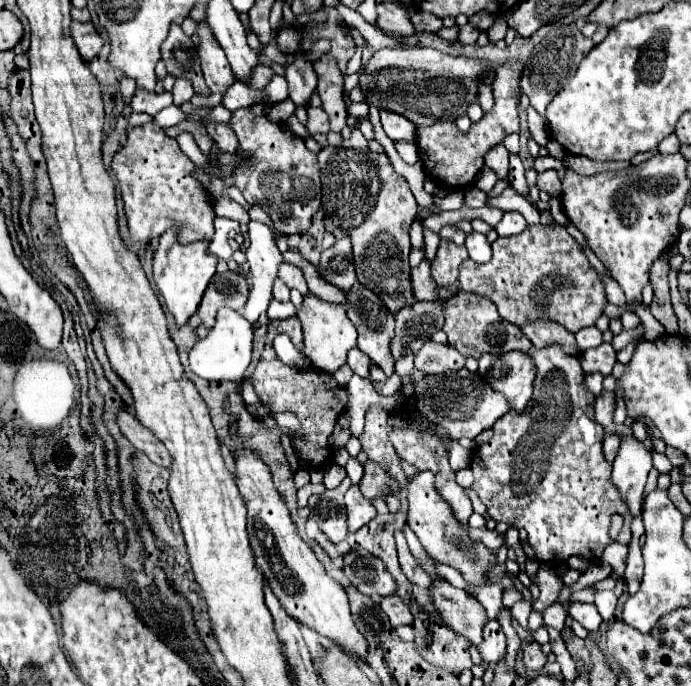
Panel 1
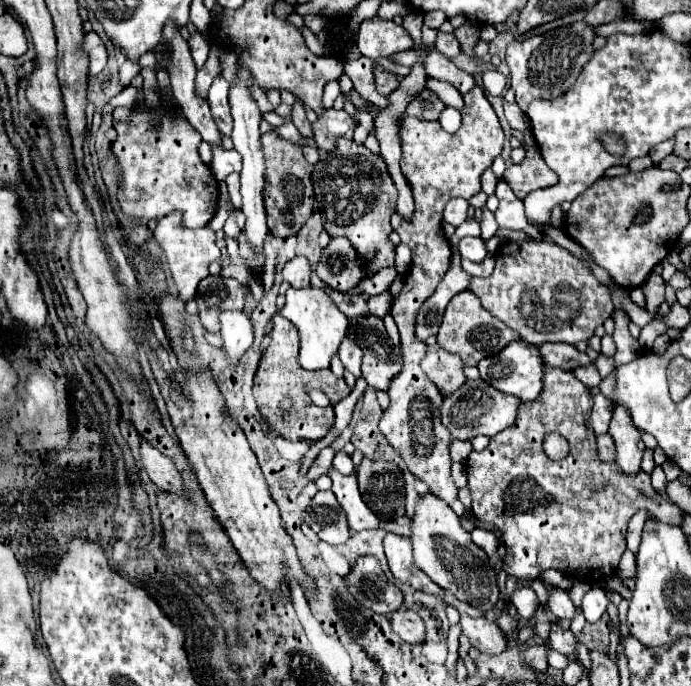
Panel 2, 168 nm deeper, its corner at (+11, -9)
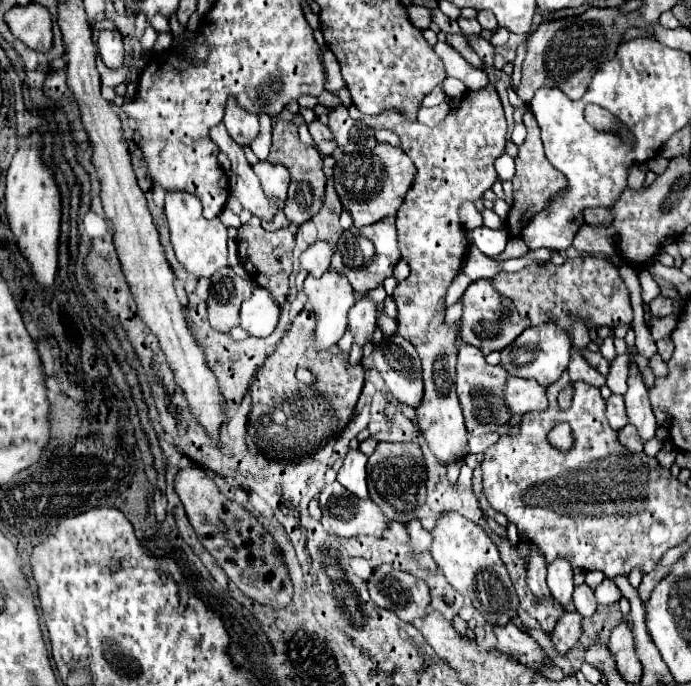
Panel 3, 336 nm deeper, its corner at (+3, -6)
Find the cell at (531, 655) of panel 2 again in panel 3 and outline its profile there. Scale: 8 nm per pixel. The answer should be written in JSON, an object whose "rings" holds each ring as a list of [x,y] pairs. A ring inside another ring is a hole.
{"rings":[[[565,612],[559,620],[555,630],[551,632],[551,642],[559,654],[565,654],[581,636],[581,616],[577,612]]]}

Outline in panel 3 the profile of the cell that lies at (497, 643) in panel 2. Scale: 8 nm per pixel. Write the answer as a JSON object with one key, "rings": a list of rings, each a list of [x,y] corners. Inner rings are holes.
{"rings":[[[513,622],[507,626],[493,626],[493,632],[497,636],[497,650],[503,654],[509,654],[521,664],[527,664],[531,668],[539,668],[545,664],[545,654],[535,644],[533,638],[529,638],[521,628],[517,628]]]}

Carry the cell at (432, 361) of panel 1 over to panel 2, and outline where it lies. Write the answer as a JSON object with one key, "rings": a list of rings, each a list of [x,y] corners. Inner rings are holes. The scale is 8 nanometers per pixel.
{"rings":[[[441,347],[425,355],[425,359],[421,361],[421,369],[427,373],[431,381],[437,383],[441,393],[453,393],[453,389],[459,389],[467,381],[463,373],[465,363],[461,363],[457,355]]]}

